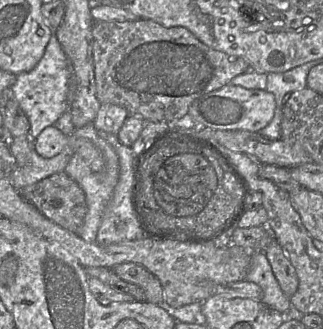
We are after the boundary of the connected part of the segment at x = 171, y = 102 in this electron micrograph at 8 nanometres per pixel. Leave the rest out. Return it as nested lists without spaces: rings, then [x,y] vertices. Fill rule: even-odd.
[[[147,19],[135,21],[102,21],[94,22],[92,26],[92,55],[96,83],[96,96],[101,104],[112,104],[123,107],[129,115],[140,117],[145,122],[175,122],[182,119],[189,111],[191,104],[204,94],[218,90],[230,84],[230,81],[250,70],[246,60],[238,56],[229,56],[224,52],[215,50],[201,42],[193,33],[184,27],[164,27],[157,22]]]

